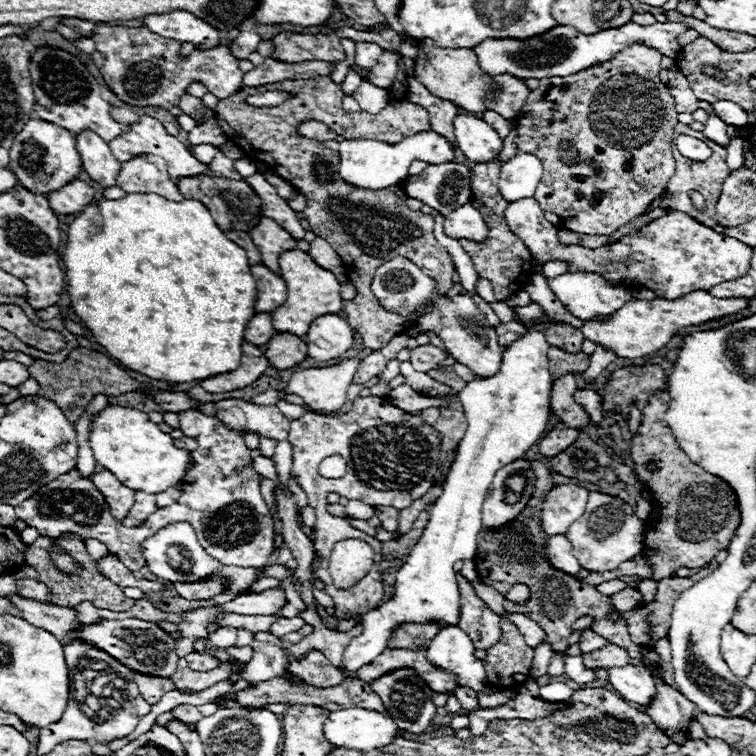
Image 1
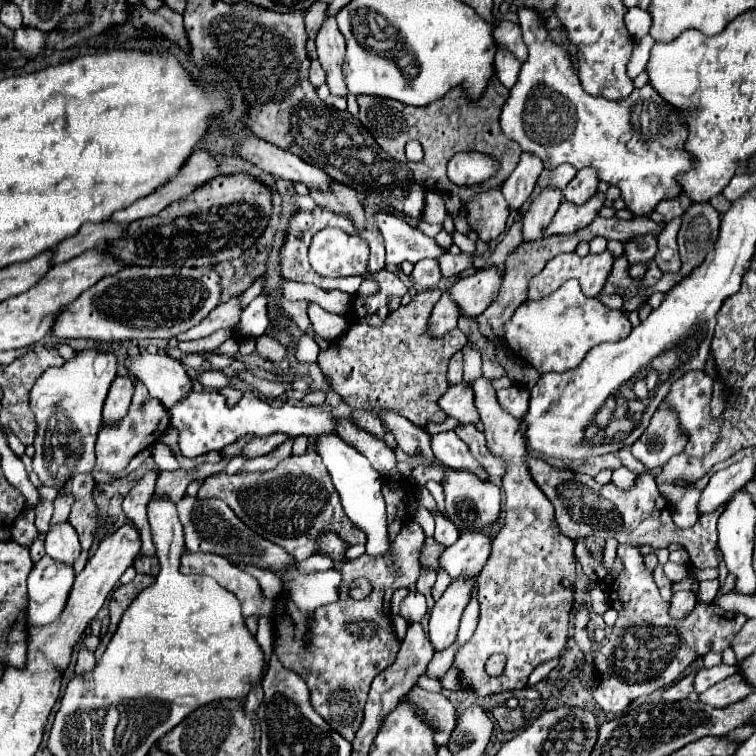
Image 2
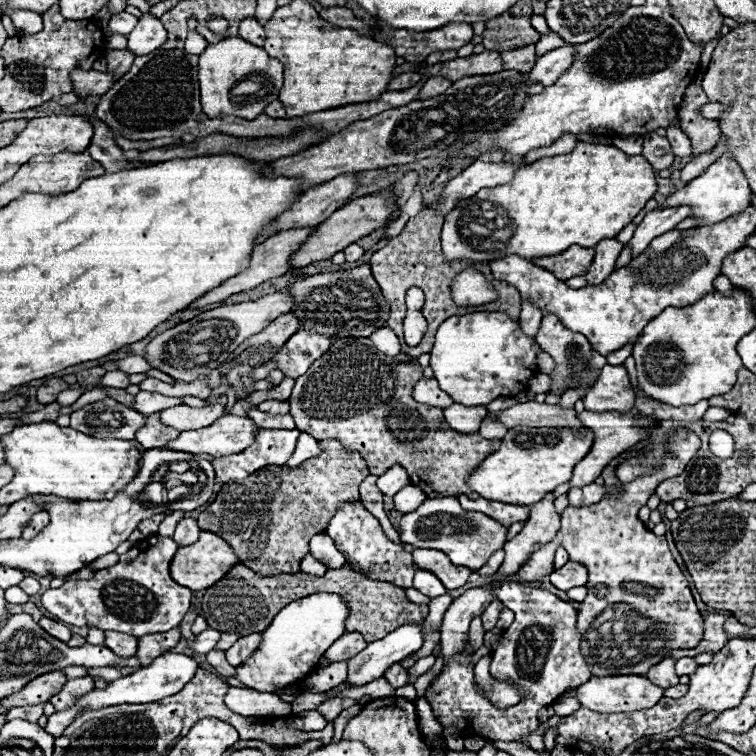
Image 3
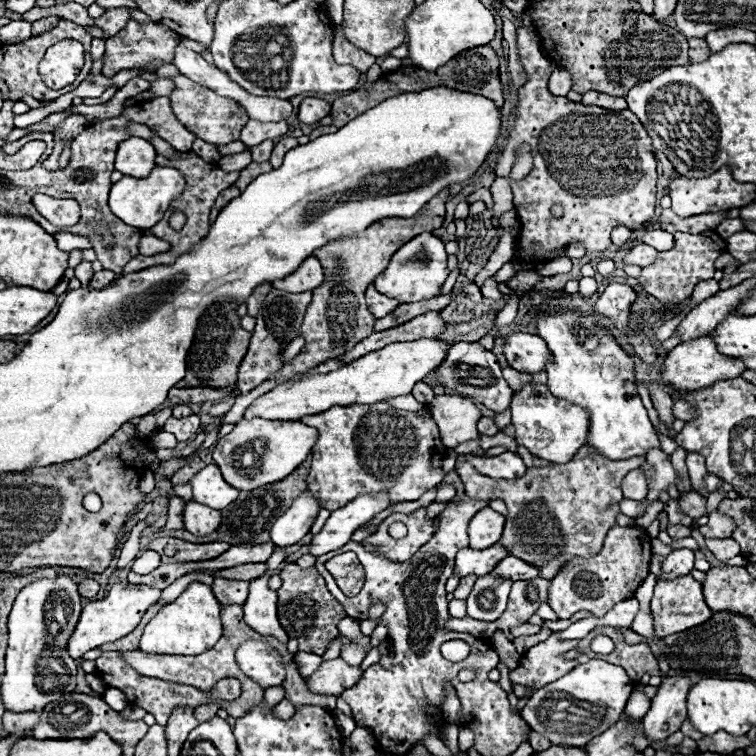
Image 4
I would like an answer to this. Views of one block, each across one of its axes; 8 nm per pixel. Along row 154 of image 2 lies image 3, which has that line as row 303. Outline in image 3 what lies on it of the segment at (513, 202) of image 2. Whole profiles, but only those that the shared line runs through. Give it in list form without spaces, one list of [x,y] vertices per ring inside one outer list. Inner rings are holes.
[[[522,298],[522,314],[520,314],[522,332],[528,336],[536,336],[540,328],[540,320],[542,320],[542,310],[536,304]]]

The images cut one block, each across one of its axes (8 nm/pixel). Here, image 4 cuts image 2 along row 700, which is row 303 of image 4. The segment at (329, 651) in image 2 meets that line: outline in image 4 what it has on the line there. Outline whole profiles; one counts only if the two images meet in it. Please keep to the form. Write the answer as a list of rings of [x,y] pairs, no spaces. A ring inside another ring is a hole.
[[[448,188],[438,192],[414,218],[384,218],[382,222],[374,222],[374,226],[368,226],[362,234],[356,234],[348,240],[328,242],[326,246],[314,250],[314,256],[320,260],[324,268],[324,282],[314,290],[312,304],[306,310],[300,336],[306,338],[306,346],[294,358],[294,362],[286,362],[278,374],[272,374],[268,380],[278,378],[292,378],[298,374],[306,374],[308,370],[316,368],[318,364],[338,358],[352,346],[356,346],[362,338],[368,338],[374,330],[374,316],[368,312],[364,292],[368,284],[374,282],[374,278],[388,266],[392,254],[406,244],[410,238],[422,232],[432,232],[442,226],[444,222],[444,204],[448,198]]]

